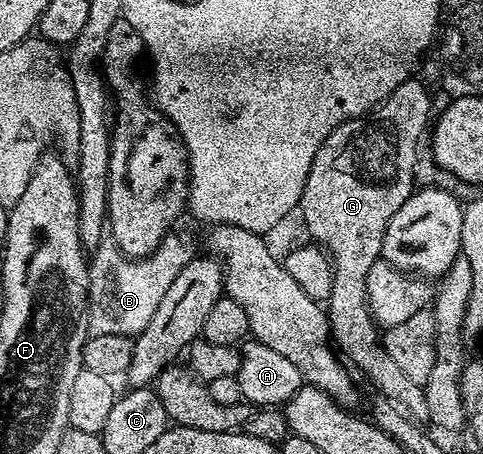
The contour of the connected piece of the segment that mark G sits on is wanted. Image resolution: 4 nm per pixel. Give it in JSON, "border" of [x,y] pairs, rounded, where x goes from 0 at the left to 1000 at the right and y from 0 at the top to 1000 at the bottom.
{"border":[[[865,174],[828,183],[828,192],[820,192],[820,200],[812,200],[812,209],[803,209],[803,218],[781,240],[768,240],[752,258],[729,258],[708,269],[692,282],[687,297],[679,297],[679,306],[671,306],[663,333],[654,333],[654,350],[646,350],[646,368],[638,377],[638,394],[629,403],[621,445],[625,487],[634,493],[636,518],[642,520],[636,524],[648,537],[673,548],[692,588],[687,650],[681,663],[673,665],[671,678],[683,700],[683,738],[698,775],[735,815],[741,811],[807,881],[801,885],[814,899],[859,932],[888,930],[882,859],[876,850],[853,844],[853,835],[845,835],[845,826],[836,826],[836,817],[828,817],[828,808],[812,800],[803,773],[791,760],[793,736],[770,703],[758,652],[762,597],[770,579],[778,579],[791,564],[795,509],[803,509],[812,474],[828,465],[832,449],[859,419],[857,372],[870,357],[865,308],[880,293],[884,300],[892,267],[888,200],[865,181]]]}

